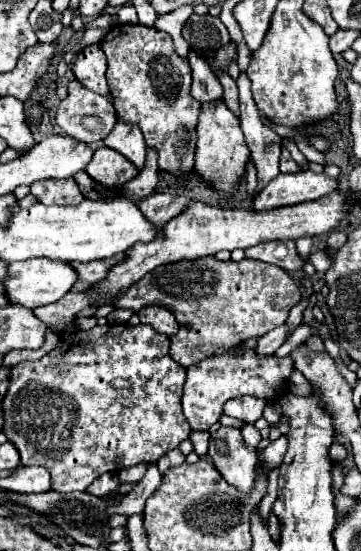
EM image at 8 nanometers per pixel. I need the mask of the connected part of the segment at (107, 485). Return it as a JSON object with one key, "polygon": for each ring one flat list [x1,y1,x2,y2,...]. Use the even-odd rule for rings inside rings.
{"polygon":[[108,472,108,474,102,474,100,478,96,478,88,488,86,492,88,494,96,494,96,496,104,496,104,494,110,494,112,490,116,490,120,484,118,484,118,476]]}

